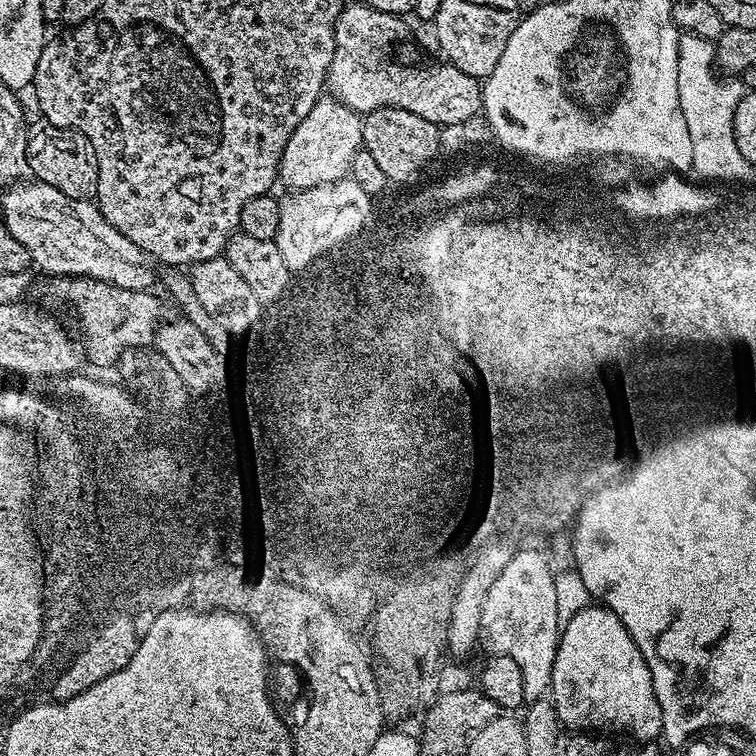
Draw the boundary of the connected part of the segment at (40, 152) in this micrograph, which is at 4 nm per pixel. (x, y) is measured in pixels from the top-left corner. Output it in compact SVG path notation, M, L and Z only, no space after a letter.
M45 119L28 129L28 168L39 183L62 190L66 198L92 200L98 190L98 162L88 139L73 128L59 128Z

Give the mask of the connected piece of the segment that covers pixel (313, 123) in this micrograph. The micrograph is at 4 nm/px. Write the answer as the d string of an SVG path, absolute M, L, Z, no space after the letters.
M331 94L321 95L320 101L306 114L306 118L298 124L298 130L290 136L290 142L280 160L279 183L285 184L288 190L297 190L316 186L326 186L347 177L352 170L354 154L361 151L364 143L364 122L361 113L347 108L343 102Z

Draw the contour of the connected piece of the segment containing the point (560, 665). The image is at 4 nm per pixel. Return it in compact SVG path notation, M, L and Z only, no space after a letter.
M587 606L563 625L554 658L550 699L561 725L565 729L572 728L568 730L611 730L616 734L637 732L640 735L637 737L644 742L655 741L662 733L662 706L658 706L654 694L650 666L646 666L642 650L638 650L618 614L603 606Z

